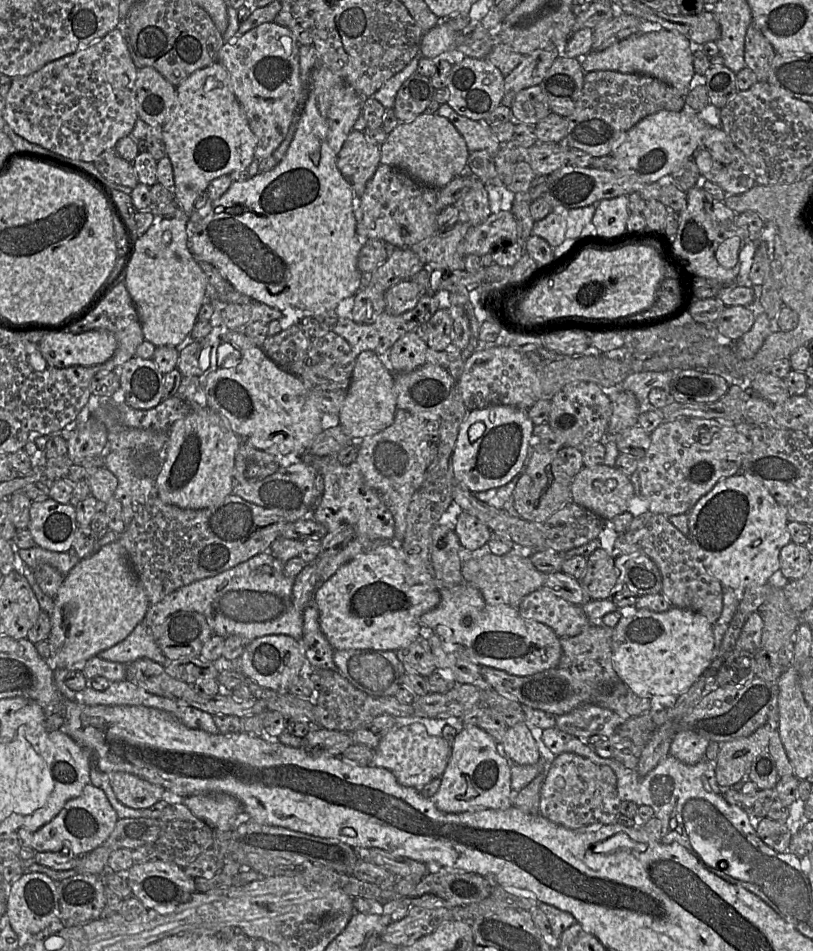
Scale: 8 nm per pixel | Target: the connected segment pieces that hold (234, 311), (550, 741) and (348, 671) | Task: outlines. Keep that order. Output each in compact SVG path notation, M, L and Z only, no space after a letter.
M205 295L204 303L212 305L214 312L220 314L223 324L229 330L242 330L255 321L268 324L283 317L280 310L257 301L247 304L231 304Z
M556 727L538 732L538 737L555 756L564 752L572 752L588 758L598 766L608 765L611 767L611 764L608 763L608 758L603 758L596 754L586 741Z
M335 650L337 671L372 697L394 696L404 672L395 651Z

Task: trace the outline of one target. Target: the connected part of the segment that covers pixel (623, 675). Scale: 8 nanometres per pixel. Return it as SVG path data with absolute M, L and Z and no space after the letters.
M675 606L659 613L640 609L631 617L622 617L610 630L610 637L618 681L640 697L679 697L708 670L714 659L713 624L696 611Z

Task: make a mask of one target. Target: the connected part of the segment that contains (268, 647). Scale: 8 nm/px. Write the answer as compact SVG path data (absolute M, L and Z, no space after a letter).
M266 635L244 647L240 656L242 673L259 686L277 692L288 692L292 680L305 671L306 657L299 641L288 635Z

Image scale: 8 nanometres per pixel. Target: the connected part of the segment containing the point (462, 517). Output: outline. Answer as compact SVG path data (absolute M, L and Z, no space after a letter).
M462 511L457 517L455 533L462 548L474 551L486 546L491 530L477 517Z

